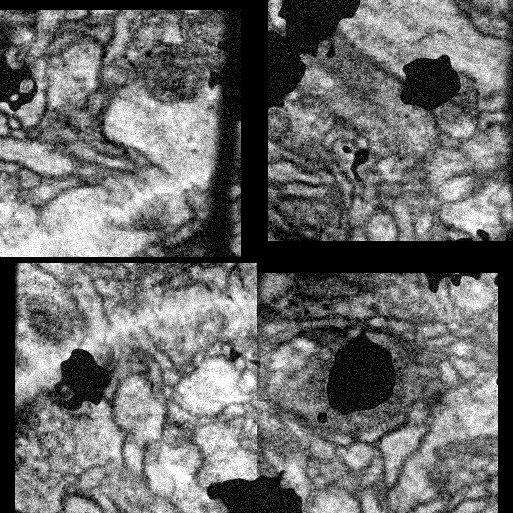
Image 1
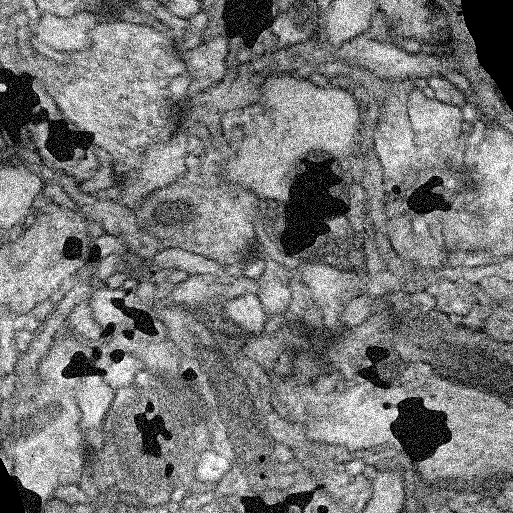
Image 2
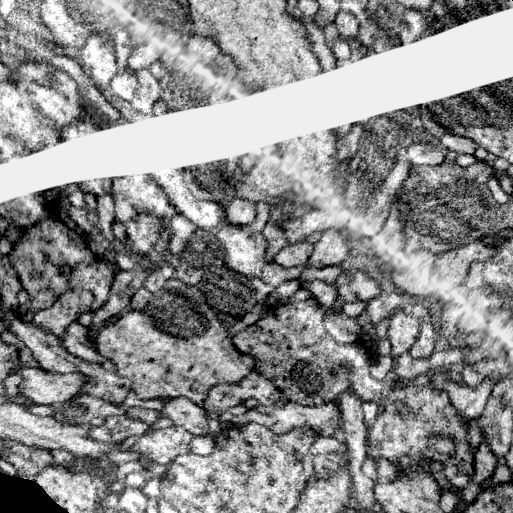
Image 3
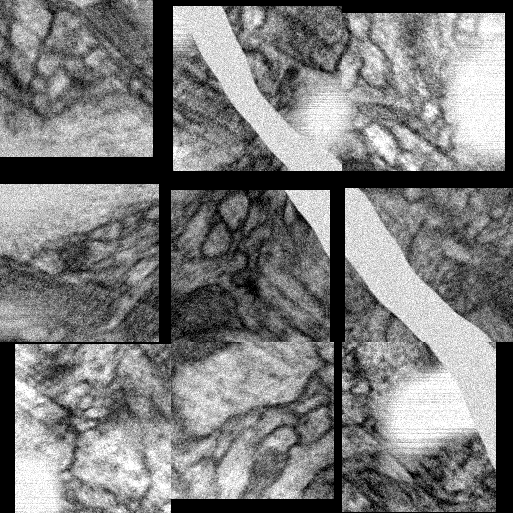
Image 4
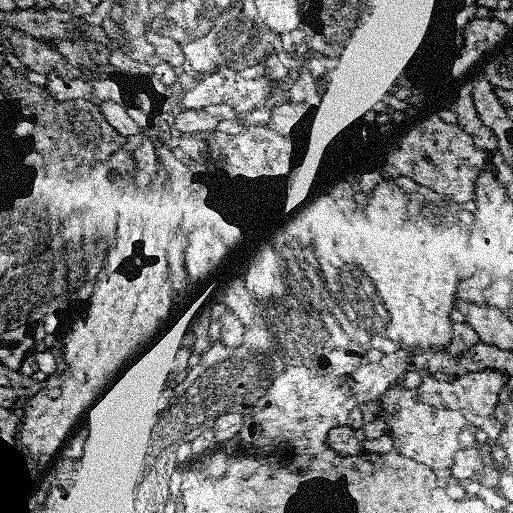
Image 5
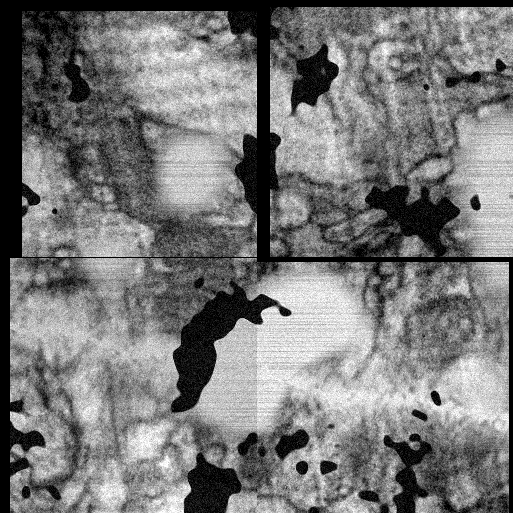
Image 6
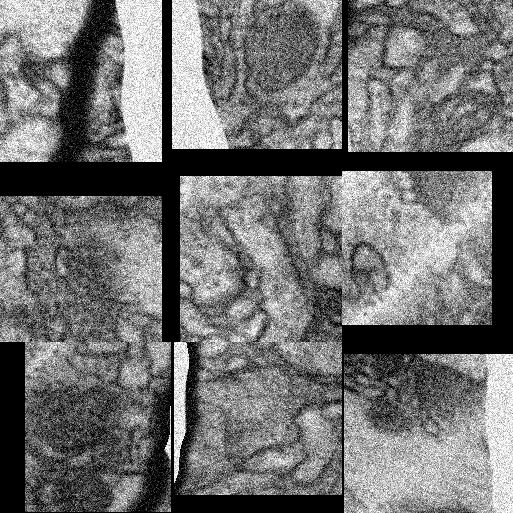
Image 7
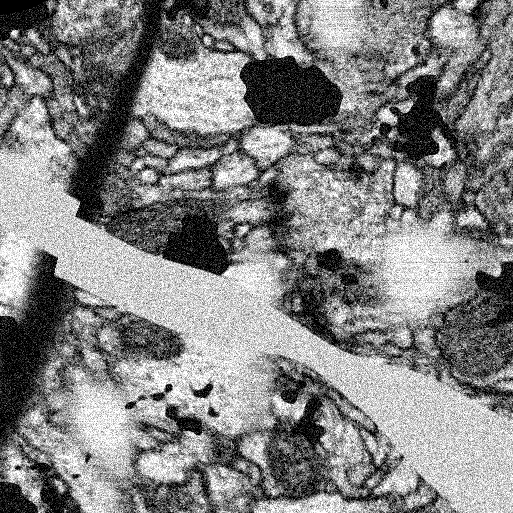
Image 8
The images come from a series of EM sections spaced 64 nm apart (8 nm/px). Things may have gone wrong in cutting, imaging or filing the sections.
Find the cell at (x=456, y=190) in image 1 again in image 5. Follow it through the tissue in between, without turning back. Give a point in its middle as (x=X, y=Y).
(x=232, y=334)

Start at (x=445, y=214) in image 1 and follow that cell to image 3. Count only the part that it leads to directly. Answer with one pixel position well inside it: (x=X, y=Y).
(x=246, y=249)

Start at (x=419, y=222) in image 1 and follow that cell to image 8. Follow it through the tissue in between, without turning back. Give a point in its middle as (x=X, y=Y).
(x=87, y=322)

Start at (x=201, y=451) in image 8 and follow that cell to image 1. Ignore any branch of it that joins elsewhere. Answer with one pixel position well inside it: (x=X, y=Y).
(x=74, y=214)

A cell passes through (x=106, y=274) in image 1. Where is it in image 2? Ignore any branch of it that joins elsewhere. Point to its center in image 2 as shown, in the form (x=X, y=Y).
(x=173, y=256)

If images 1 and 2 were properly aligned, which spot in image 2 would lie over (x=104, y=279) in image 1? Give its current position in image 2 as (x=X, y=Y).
(x=129, y=268)

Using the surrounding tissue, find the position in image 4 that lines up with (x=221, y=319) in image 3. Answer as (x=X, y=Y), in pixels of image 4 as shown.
(x=225, y=330)

